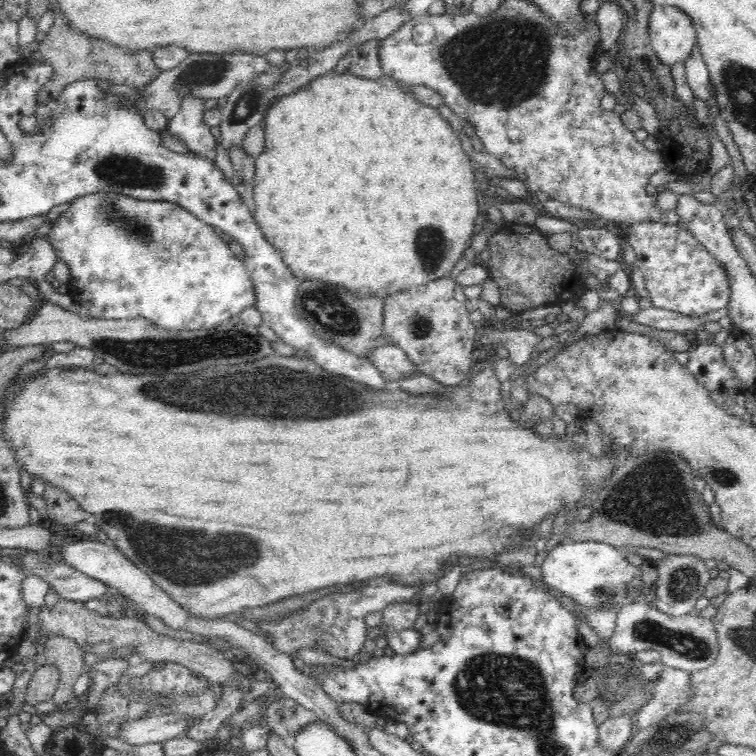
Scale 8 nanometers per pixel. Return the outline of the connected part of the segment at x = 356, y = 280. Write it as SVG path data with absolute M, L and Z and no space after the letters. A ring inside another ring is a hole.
M326 73L304 88L280 96L268 111L263 124L265 146L257 156L251 183L255 219L268 242L276 247L283 262L300 283L322 282L342 286L347 292L362 292L362 288L380 292L386 290L392 282L396 282L396 286L404 284L406 291L448 277L454 266L460 262L474 236L474 222L479 214L480 195L474 178L473 163L462 150L462 143L450 123L441 117L436 108L418 102L412 94L405 92L395 79L384 76L378 80L370 80L350 74Z

